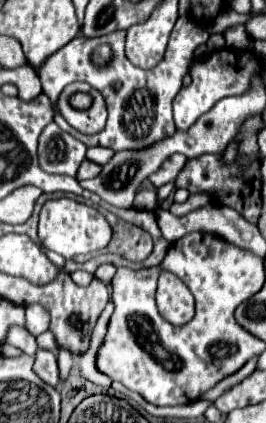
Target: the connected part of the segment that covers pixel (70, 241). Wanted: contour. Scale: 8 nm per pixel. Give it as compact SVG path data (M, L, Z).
M52 201L42 207L38 222L38 236L45 249L56 251L66 257L66 265L70 269L70 261L78 253L94 253L108 245L110 241L110 225L108 221L94 209L78 201Z

